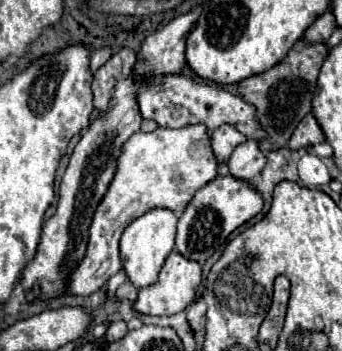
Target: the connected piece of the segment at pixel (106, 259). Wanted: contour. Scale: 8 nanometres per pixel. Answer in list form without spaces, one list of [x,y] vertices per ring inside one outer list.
[[[195,124],[195,126],[185,126],[185,128],[155,128],[153,132],[137,132],[133,134],[133,138],[129,138],[129,142],[125,142],[125,146],[121,148],[121,158],[117,158],[117,170],[115,176],[109,184],[109,190],[105,192],[105,198],[101,198],[91,226],[89,226],[89,244],[87,244],[87,254],[85,258],[79,262],[79,266],[75,266],[69,274],[67,280],[67,296],[89,296],[97,290],[103,288],[103,284],[107,284],[107,280],[117,274],[121,270],[121,258],[119,258],[119,238],[123,234],[123,230],[141,214],[145,214],[151,208],[169,208],[173,212],[183,210],[193,194],[205,186],[205,182],[213,180],[217,176],[217,160],[213,156],[213,152],[209,152],[209,134],[205,130],[203,124]]]

